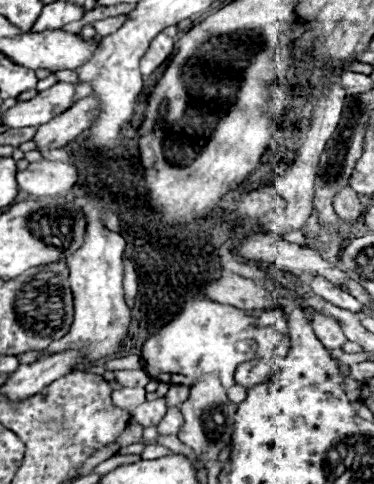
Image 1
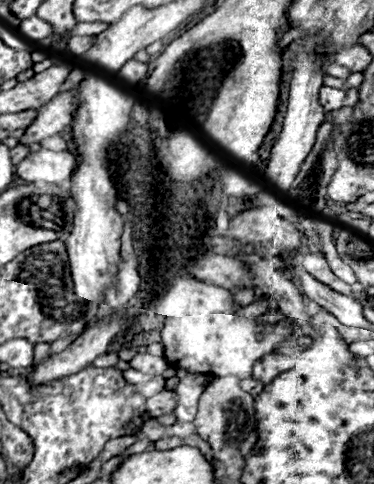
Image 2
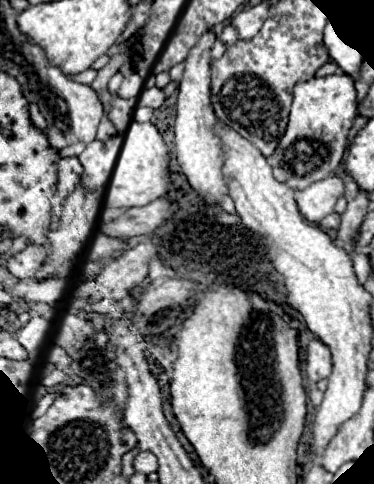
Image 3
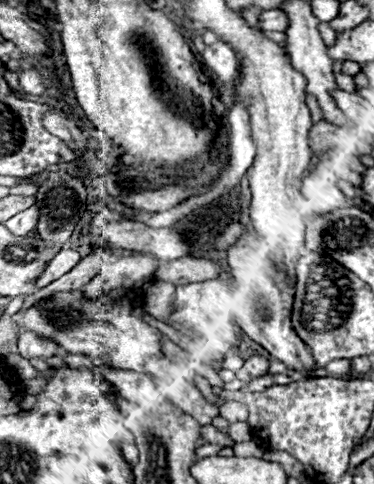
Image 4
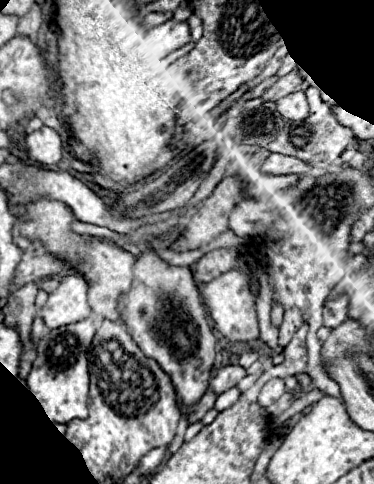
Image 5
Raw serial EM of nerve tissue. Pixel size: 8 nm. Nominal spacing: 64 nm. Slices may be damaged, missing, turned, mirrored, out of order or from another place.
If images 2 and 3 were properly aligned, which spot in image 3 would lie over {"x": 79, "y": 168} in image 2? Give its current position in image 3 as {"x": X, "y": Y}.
{"x": 298, "y": 218}

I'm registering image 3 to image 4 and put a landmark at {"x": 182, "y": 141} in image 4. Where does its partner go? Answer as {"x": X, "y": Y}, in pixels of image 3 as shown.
{"x": 235, "y": 321}

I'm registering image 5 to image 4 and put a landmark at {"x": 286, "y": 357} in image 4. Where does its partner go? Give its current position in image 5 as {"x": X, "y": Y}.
{"x": 196, "y": 401}

